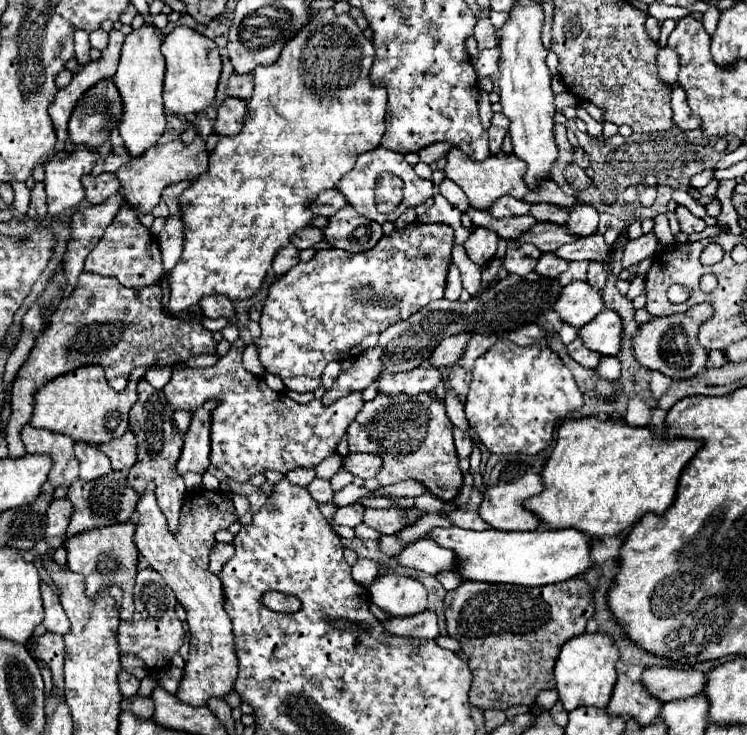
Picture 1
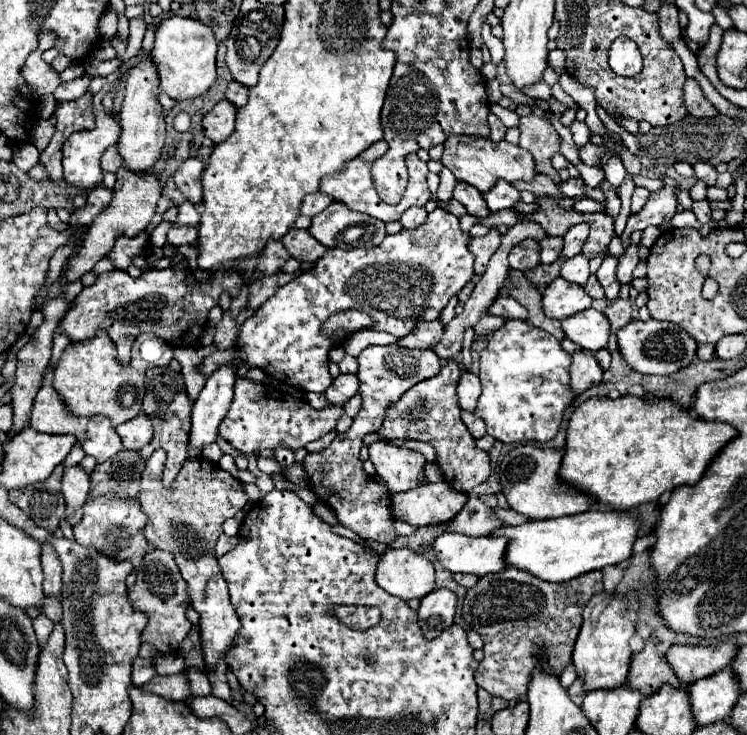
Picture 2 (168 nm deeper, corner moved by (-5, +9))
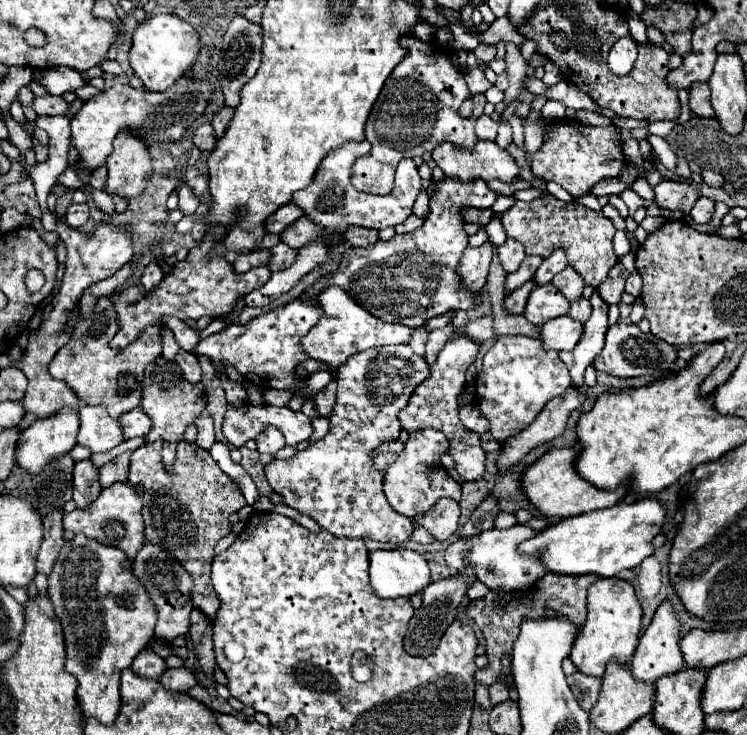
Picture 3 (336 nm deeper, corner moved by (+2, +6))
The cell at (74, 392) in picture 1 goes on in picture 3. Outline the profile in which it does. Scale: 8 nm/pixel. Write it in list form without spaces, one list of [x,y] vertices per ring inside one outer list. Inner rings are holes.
[[[99,297],[93,313],[77,323],[71,341],[53,357],[49,371],[55,379],[65,381],[81,401],[87,405],[103,405],[111,417],[121,417],[125,411],[139,407],[141,401],[141,381],[147,363],[161,355],[161,335],[159,325],[143,329],[141,335],[125,349],[113,349],[109,341],[117,333],[117,313],[113,309],[111,297]]]

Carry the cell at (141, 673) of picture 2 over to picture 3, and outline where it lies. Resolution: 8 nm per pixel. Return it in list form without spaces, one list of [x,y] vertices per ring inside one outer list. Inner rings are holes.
[[[143,649],[143,651],[135,657],[131,669],[133,669],[137,675],[141,675],[141,677],[159,679],[161,673],[165,673],[167,665],[165,665],[165,661],[163,661],[155,651],[151,651],[151,649]]]

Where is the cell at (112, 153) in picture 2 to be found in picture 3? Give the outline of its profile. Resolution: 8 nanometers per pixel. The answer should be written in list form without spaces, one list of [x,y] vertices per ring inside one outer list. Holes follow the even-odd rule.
[[[101,165],[101,167],[97,167],[97,169],[91,173],[89,185],[91,185],[93,189],[103,189],[103,187],[105,187],[105,181],[107,181],[107,167]]]

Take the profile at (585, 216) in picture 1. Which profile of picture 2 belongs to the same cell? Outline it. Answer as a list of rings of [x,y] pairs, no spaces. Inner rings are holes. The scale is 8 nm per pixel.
[[[580,222],[576,226],[572,226],[566,234],[564,234],[564,258],[572,258],[576,254],[582,252],[582,246],[588,238],[588,222]]]

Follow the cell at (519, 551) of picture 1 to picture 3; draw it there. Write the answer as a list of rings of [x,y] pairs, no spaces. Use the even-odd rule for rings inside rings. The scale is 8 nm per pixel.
[[[645,497],[635,503],[617,503],[613,507],[583,513],[577,517],[553,523],[545,531],[537,533],[519,545],[521,553],[539,553],[547,571],[563,575],[587,575],[617,577],[625,569],[641,565],[645,557],[653,555],[653,539],[663,531],[667,509],[655,499]]]

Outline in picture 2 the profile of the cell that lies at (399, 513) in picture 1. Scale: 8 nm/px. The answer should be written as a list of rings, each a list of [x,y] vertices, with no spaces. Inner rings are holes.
[[[448,482],[426,484],[404,494],[392,494],[392,516],[394,520],[428,526],[452,520],[466,504],[466,494],[452,490]]]

